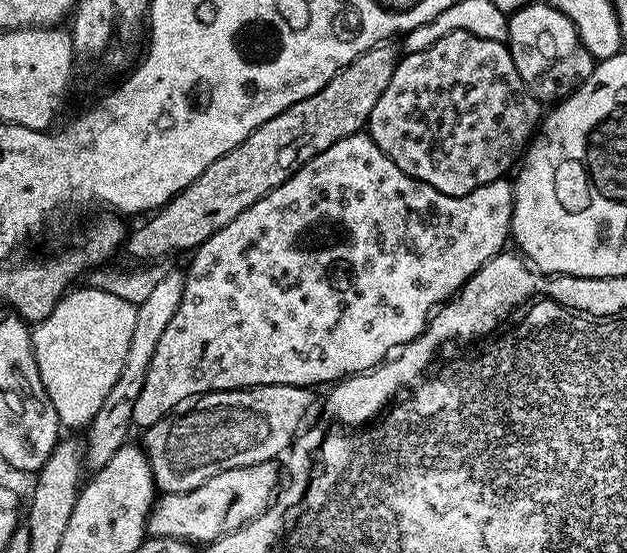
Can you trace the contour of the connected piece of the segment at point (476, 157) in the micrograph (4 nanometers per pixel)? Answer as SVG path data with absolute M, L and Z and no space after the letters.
M455 31L418 53L405 54L397 62L386 93L378 97L378 105L370 113L366 131L378 149L387 151L390 161L402 173L438 189L438 193L465 195L495 179L505 178L507 171L511 172L521 162L541 122L540 109L541 104L528 91L515 68L507 42Z

